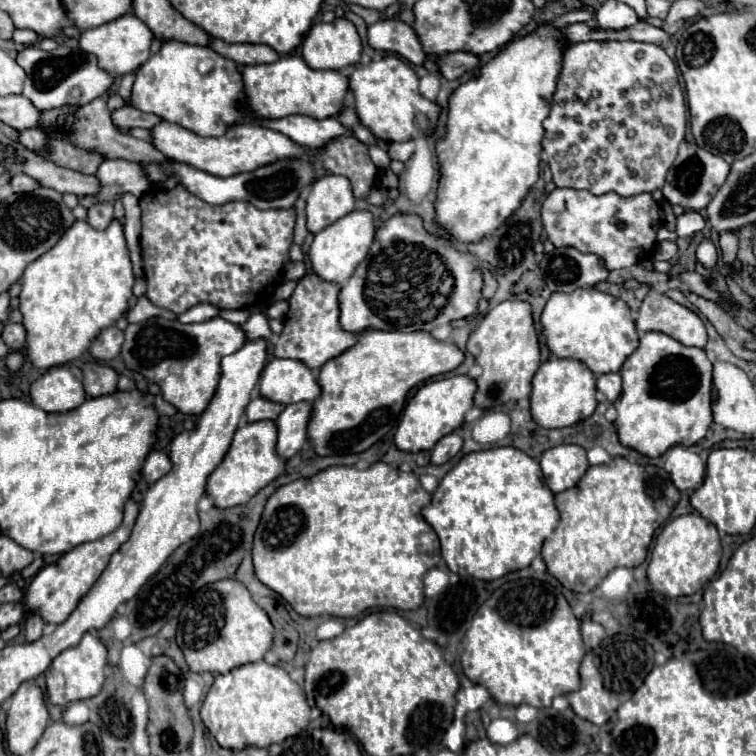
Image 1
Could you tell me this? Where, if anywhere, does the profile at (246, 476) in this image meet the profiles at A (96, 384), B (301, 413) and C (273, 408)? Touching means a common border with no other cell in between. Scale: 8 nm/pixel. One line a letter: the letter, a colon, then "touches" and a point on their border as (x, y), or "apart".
A: apart
B: touches (276, 443)
C: touches (262, 420)

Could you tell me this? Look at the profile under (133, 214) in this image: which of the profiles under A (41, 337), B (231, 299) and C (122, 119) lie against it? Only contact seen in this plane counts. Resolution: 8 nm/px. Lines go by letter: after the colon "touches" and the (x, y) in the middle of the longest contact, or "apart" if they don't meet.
A: touches (128, 249)
B: touches (138, 238)
C: apart

